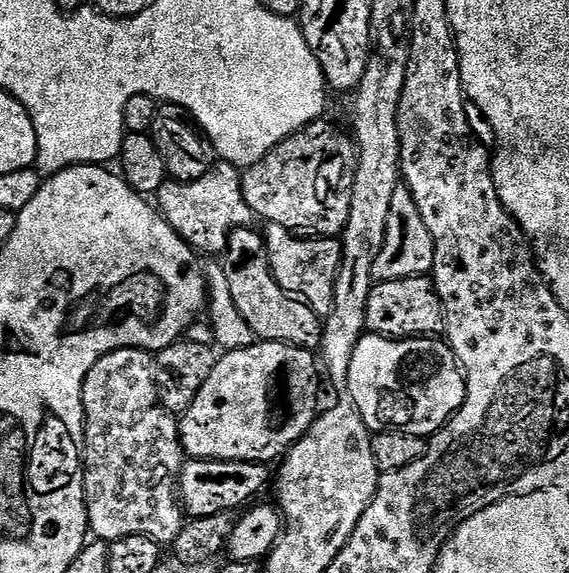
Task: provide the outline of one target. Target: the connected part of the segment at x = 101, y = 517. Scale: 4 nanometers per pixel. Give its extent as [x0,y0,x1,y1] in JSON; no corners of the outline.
[81,347,185,545]

